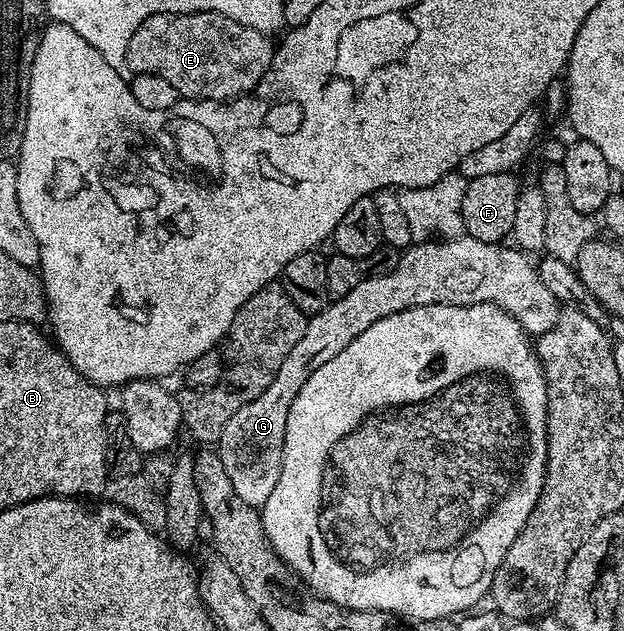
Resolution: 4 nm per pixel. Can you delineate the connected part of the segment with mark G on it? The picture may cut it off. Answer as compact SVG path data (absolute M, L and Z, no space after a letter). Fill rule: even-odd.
M467 235L459 236L456 240L437 239L435 242L416 242L412 247L405 248L399 253L394 267L386 272L375 276L367 276L350 294L329 302L321 312L315 313L309 319L302 339L294 345L294 350L286 354L282 367L278 374L274 374L274 382L254 398L254 402L246 402L230 422L226 422L226 430L222 430L222 438L218 445L218 451L222 458L222 466L226 466L226 474L230 477L230 486L234 486L234 494L242 498L250 506L263 509L266 498L274 491L274 485L278 483L278 474L282 470L282 454L286 442L286 418L290 418L290 406L294 406L294 398L298 398L298 390L306 386L306 378L314 374L334 358L334 354L342 354L362 330L370 330L374 322L382 318L390 318L390 314L398 314L402 310L410 310L418 306L430 306L431 304L449 304L450 306L470 306L471 304L496 304L502 310L506 310L516 321L523 326L529 337L538 338L550 330L554 330L560 322L562 311L561 301L556 299L555 294L542 282L537 265L531 264L529 257L521 249L509 246L507 243L487 244Z

